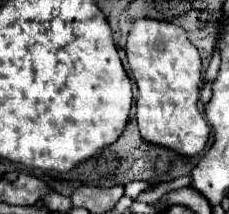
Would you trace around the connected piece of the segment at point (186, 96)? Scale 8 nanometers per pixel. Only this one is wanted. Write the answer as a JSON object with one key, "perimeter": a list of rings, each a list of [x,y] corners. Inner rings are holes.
{"perimeter":[[[137,19],[127,37],[127,61],[139,87],[137,125],[145,141],[161,145],[185,157],[199,155],[209,141],[209,123],[203,119],[197,101],[201,79],[201,57],[185,31],[173,23]]]}

